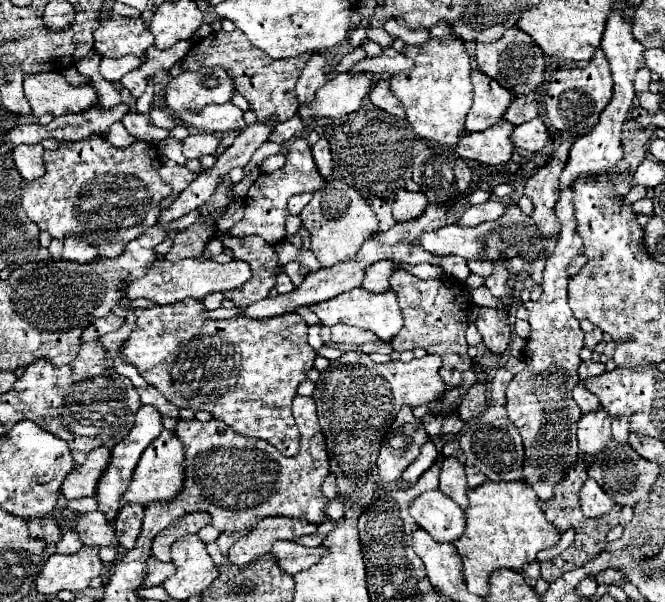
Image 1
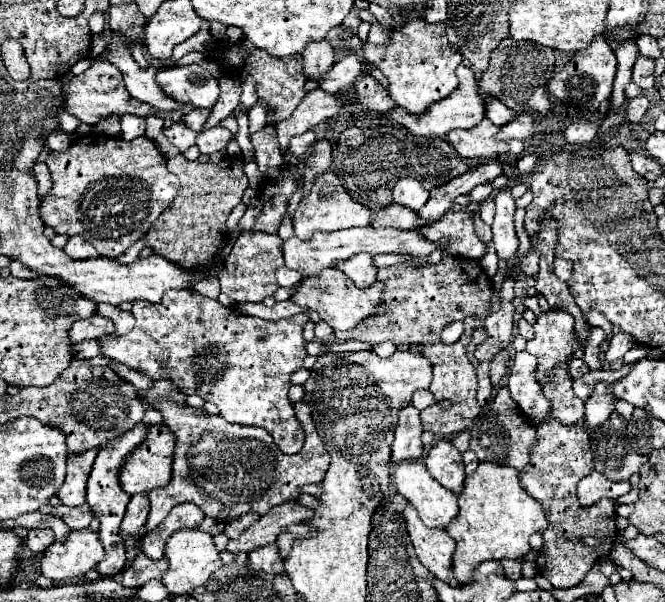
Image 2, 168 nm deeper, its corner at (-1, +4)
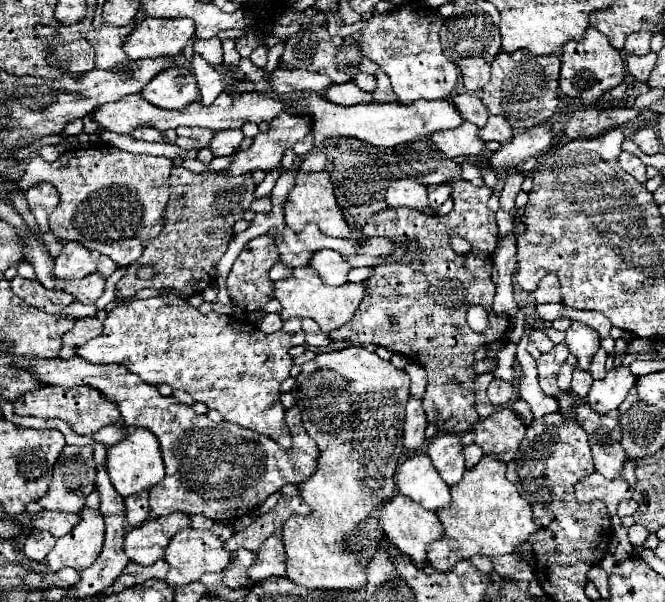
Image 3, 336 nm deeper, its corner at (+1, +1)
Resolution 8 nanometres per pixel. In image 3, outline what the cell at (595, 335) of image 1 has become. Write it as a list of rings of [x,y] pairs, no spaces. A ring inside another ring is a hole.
[[[599,349],[597,355],[593,355],[593,359],[591,359],[591,369],[589,369],[589,373],[591,373],[593,379],[603,379],[603,375],[607,373],[607,371],[605,371],[605,361],[607,361],[607,353],[605,353],[603,349]]]

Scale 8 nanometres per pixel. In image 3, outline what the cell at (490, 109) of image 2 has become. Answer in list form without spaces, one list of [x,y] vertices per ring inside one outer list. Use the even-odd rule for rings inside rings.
[[[465,93],[465,95],[457,95],[457,97],[453,99],[453,103],[455,103],[457,109],[461,111],[463,119],[475,123],[477,127],[485,127],[485,123],[487,123],[487,119],[489,119],[491,113],[487,111],[487,107],[481,103],[479,97],[475,97],[475,95],[471,95],[471,93]]]

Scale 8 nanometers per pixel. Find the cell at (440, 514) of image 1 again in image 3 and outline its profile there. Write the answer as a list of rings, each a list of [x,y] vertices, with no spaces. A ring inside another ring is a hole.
[[[415,453],[397,469],[397,487],[401,495],[407,495],[427,511],[439,511],[451,505],[449,487],[425,453]]]

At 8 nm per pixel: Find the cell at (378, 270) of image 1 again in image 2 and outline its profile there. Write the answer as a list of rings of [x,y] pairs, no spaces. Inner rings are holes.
[[[357,254],[349,260],[339,260],[335,262],[335,268],[341,270],[345,276],[349,276],[357,288],[367,288],[373,284],[377,278],[377,268],[373,266],[373,256]]]

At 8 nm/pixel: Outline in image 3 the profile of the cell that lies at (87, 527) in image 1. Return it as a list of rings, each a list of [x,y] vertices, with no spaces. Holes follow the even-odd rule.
[[[41,511],[29,517],[29,527],[35,527],[39,531],[49,531],[53,537],[63,537],[79,521],[81,521],[79,513],[69,515],[69,513],[59,513],[59,511]]]

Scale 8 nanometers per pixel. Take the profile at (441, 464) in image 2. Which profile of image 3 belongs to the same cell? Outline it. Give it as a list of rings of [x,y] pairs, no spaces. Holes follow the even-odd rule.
[[[455,433],[435,435],[427,445],[427,455],[431,457],[433,467],[449,487],[461,481],[465,473],[465,461],[463,461],[463,445],[459,435]]]

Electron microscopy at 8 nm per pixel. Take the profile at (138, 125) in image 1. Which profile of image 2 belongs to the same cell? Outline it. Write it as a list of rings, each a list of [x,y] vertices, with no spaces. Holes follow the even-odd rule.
[[[123,116],[121,120],[121,136],[123,140],[133,140],[133,138],[139,138],[145,134],[145,118],[137,118],[137,116]]]

